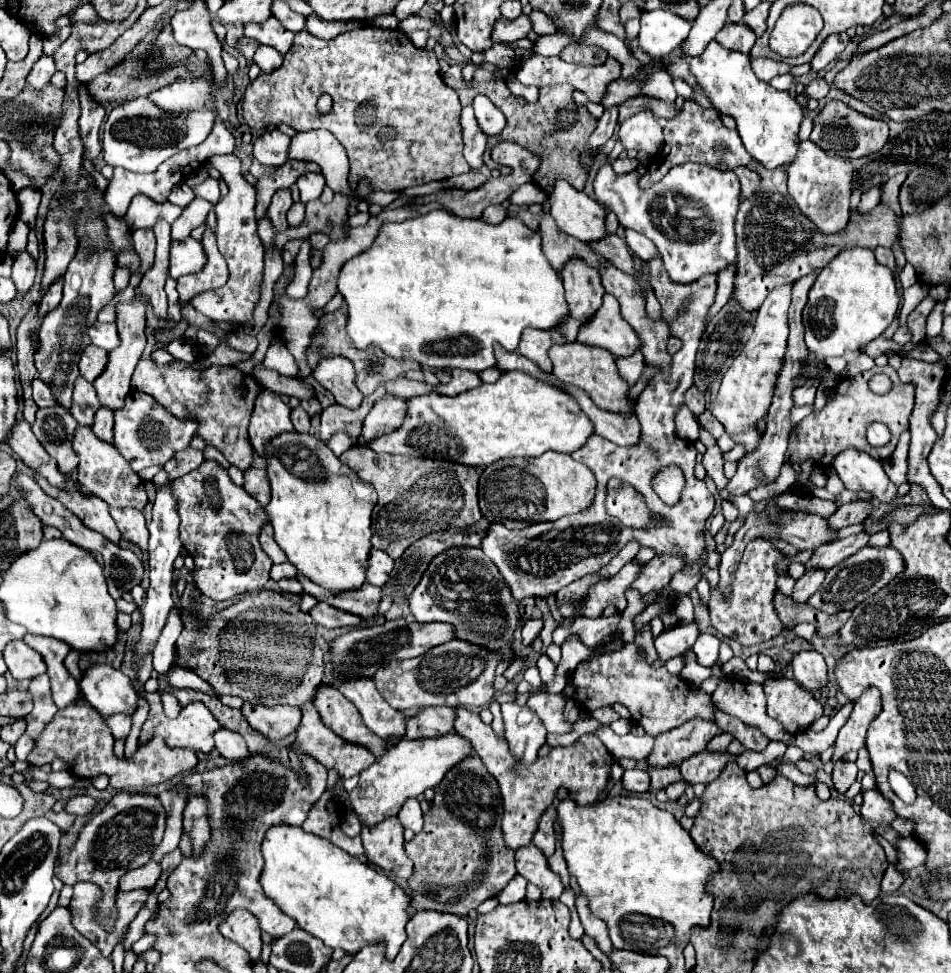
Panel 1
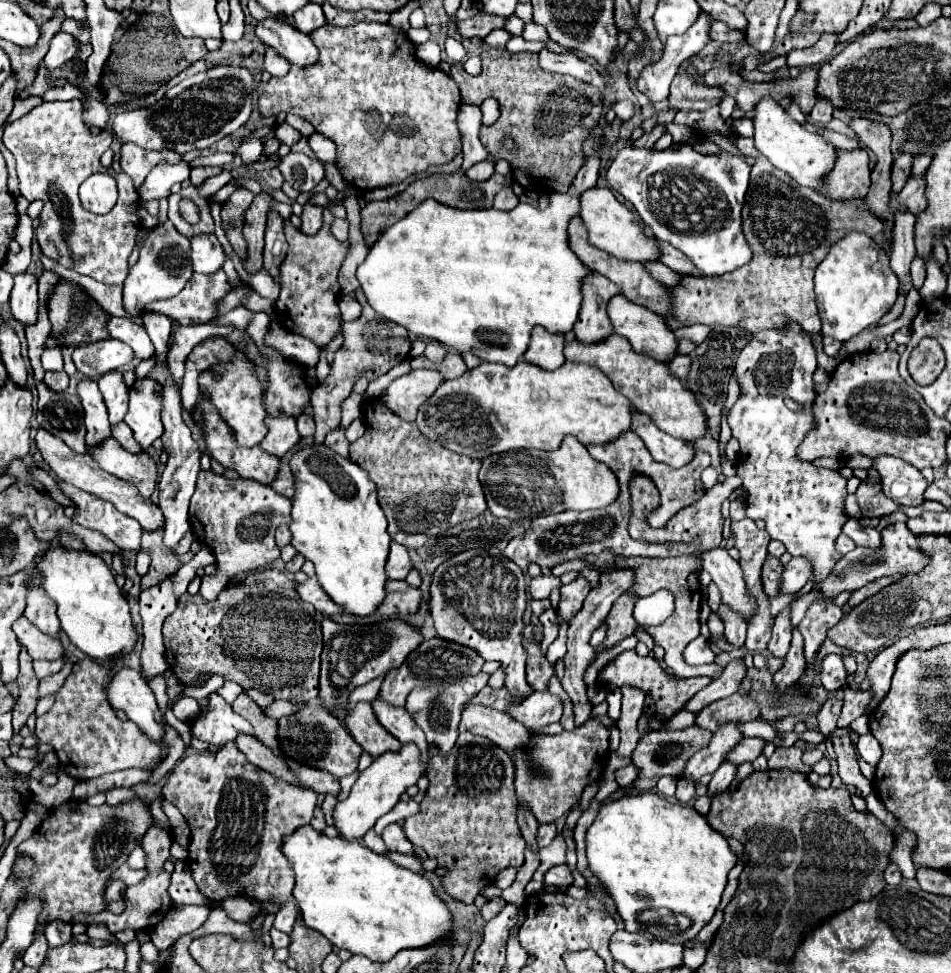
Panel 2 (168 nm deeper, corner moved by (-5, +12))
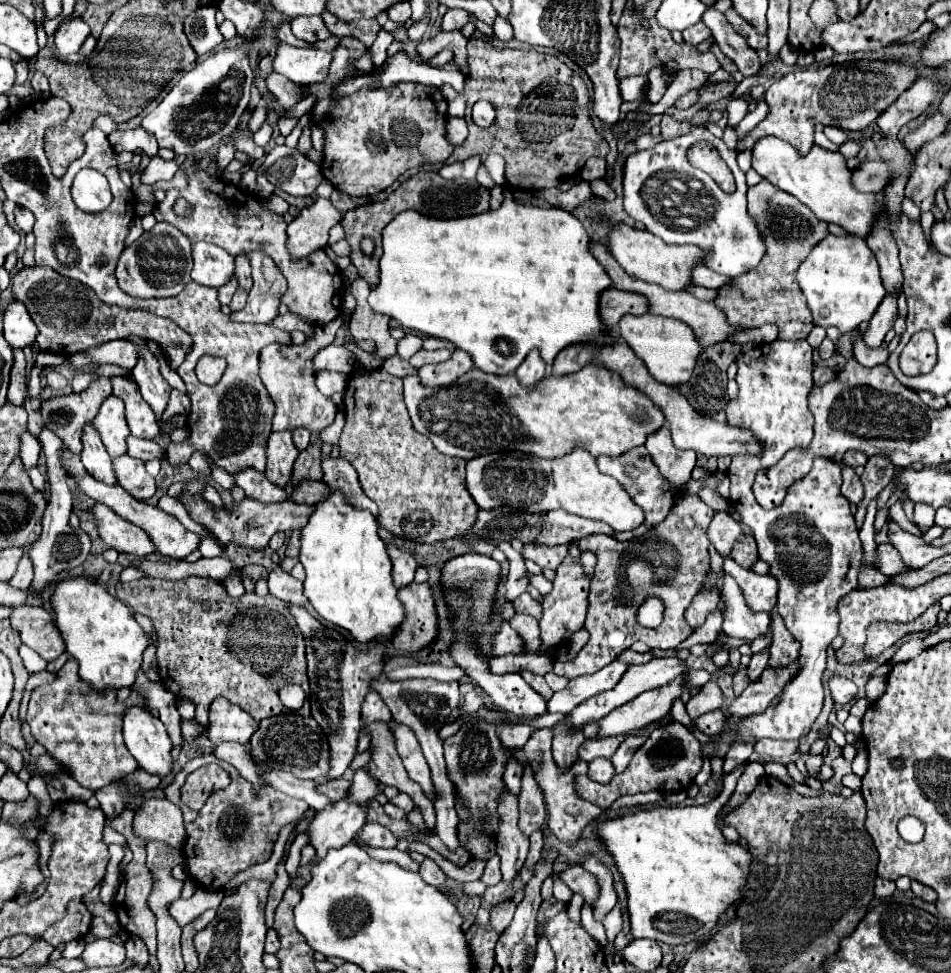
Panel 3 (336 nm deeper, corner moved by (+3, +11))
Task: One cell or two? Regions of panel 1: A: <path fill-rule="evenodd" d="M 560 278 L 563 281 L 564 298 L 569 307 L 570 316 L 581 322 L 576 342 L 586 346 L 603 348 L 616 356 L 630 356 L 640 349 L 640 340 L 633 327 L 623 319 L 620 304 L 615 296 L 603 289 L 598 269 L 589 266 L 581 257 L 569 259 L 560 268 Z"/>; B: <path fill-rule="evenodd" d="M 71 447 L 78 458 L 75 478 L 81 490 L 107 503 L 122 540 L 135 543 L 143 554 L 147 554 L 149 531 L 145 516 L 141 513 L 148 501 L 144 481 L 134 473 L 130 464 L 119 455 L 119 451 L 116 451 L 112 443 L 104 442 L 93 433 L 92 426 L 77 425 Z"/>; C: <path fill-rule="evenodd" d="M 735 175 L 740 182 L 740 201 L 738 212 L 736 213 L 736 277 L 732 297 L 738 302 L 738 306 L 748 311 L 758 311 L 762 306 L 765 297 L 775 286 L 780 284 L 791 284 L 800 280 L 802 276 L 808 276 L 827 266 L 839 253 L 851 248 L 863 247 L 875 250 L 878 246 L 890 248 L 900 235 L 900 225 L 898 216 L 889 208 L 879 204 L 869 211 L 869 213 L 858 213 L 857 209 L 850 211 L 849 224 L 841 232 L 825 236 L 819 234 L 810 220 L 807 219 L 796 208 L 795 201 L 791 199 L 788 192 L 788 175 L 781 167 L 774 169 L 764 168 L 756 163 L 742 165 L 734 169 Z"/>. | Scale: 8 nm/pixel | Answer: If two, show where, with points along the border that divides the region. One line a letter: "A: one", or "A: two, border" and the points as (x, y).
A: two, border (606, 293), (602, 297), (598, 308), (581, 323)
B: two, border (110, 507), (134, 507), (140, 511)
C: two, border (747, 167), (758, 173), (759, 184), (750, 197), (740, 201)

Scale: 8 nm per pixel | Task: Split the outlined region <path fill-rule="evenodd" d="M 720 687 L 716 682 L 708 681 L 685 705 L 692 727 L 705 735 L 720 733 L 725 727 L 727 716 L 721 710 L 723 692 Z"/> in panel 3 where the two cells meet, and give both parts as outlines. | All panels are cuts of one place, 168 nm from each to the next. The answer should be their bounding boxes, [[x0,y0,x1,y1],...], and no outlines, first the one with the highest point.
[[685,681,723,719],[692,709,727,735]]

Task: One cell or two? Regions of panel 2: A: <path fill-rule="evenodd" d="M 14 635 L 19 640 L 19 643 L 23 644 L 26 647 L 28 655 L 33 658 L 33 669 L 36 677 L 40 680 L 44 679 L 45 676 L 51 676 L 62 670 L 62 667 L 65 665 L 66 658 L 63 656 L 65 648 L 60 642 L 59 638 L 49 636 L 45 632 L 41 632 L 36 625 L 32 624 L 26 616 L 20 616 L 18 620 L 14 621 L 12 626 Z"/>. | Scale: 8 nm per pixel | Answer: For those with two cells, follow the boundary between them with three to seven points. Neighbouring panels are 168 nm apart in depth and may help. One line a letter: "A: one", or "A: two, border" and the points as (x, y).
A: two, border (63, 656), (51, 660), (33, 660)

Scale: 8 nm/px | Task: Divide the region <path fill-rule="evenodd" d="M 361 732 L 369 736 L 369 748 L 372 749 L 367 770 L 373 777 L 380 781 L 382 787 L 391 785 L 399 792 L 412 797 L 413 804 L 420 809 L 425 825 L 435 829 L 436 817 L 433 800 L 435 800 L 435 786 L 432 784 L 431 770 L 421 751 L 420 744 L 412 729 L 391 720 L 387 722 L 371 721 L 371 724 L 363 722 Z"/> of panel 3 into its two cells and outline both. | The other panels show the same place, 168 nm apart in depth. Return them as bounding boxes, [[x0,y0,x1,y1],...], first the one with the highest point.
[[386,720,435,800],[361,721,436,830]]

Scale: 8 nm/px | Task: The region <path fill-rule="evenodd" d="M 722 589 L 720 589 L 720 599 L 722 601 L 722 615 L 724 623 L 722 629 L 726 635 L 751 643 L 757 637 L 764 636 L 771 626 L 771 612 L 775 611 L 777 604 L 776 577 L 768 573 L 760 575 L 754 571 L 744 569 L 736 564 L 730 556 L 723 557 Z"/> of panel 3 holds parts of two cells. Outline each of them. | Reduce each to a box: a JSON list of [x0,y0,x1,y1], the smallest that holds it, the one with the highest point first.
[[723,556,777,614],[720,572,771,644]]

